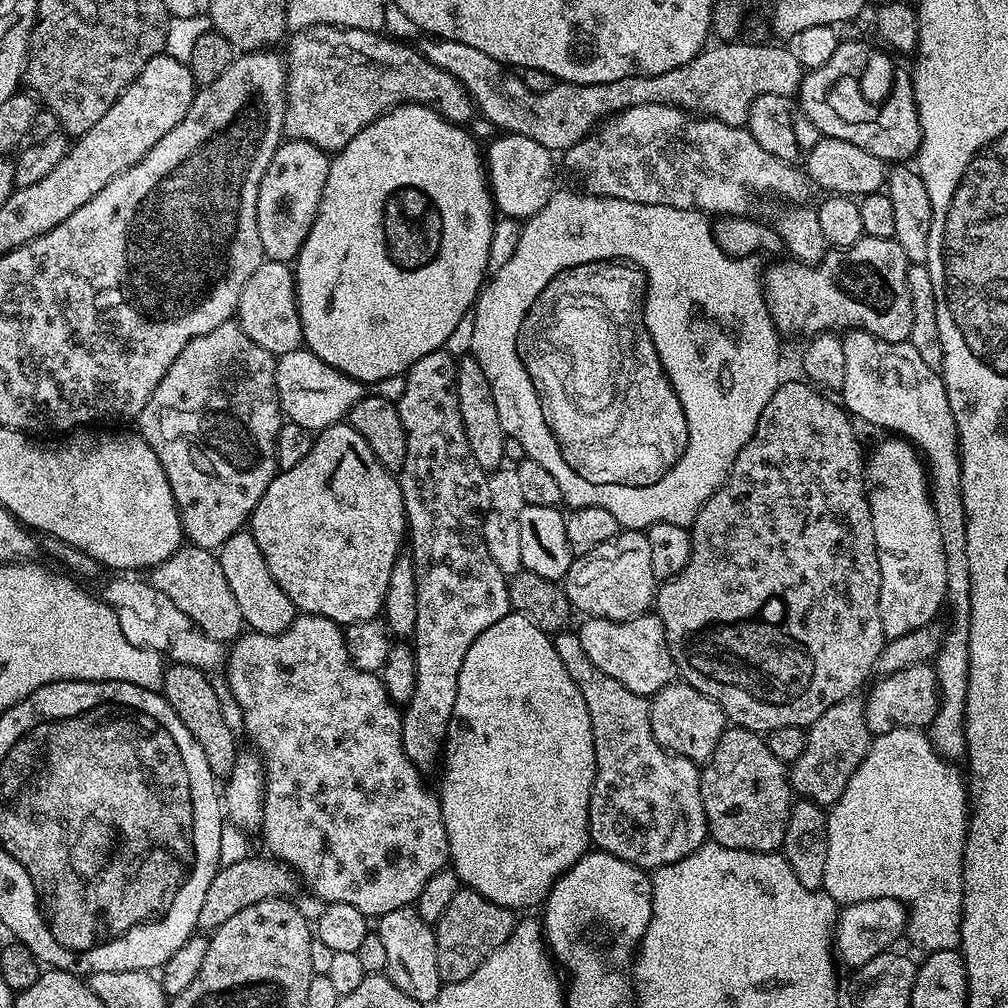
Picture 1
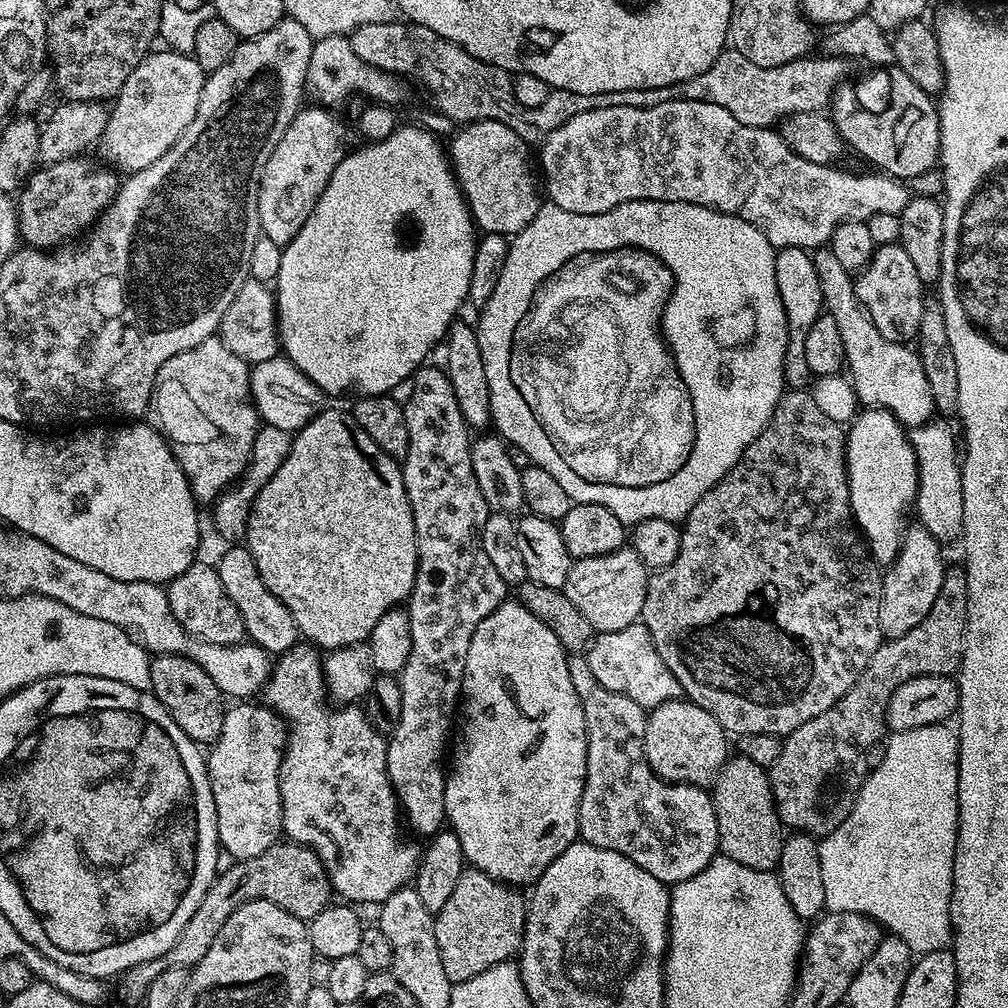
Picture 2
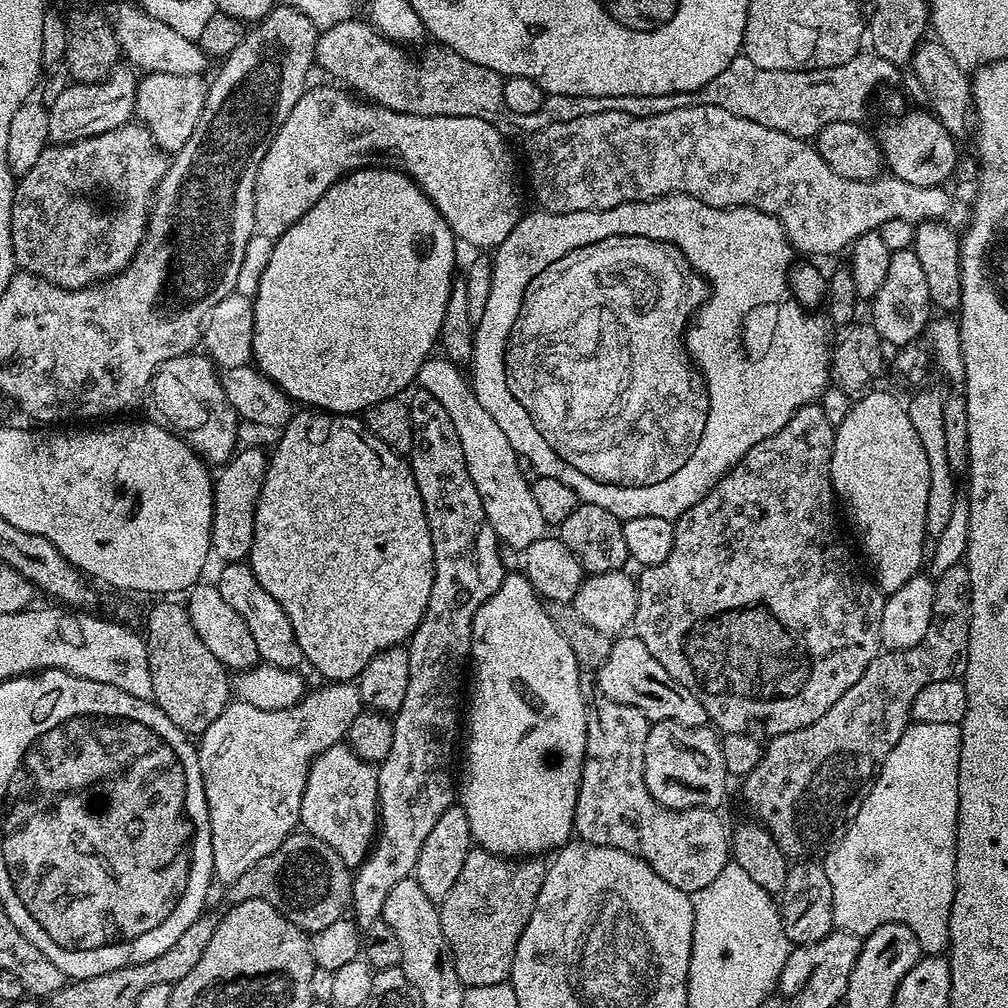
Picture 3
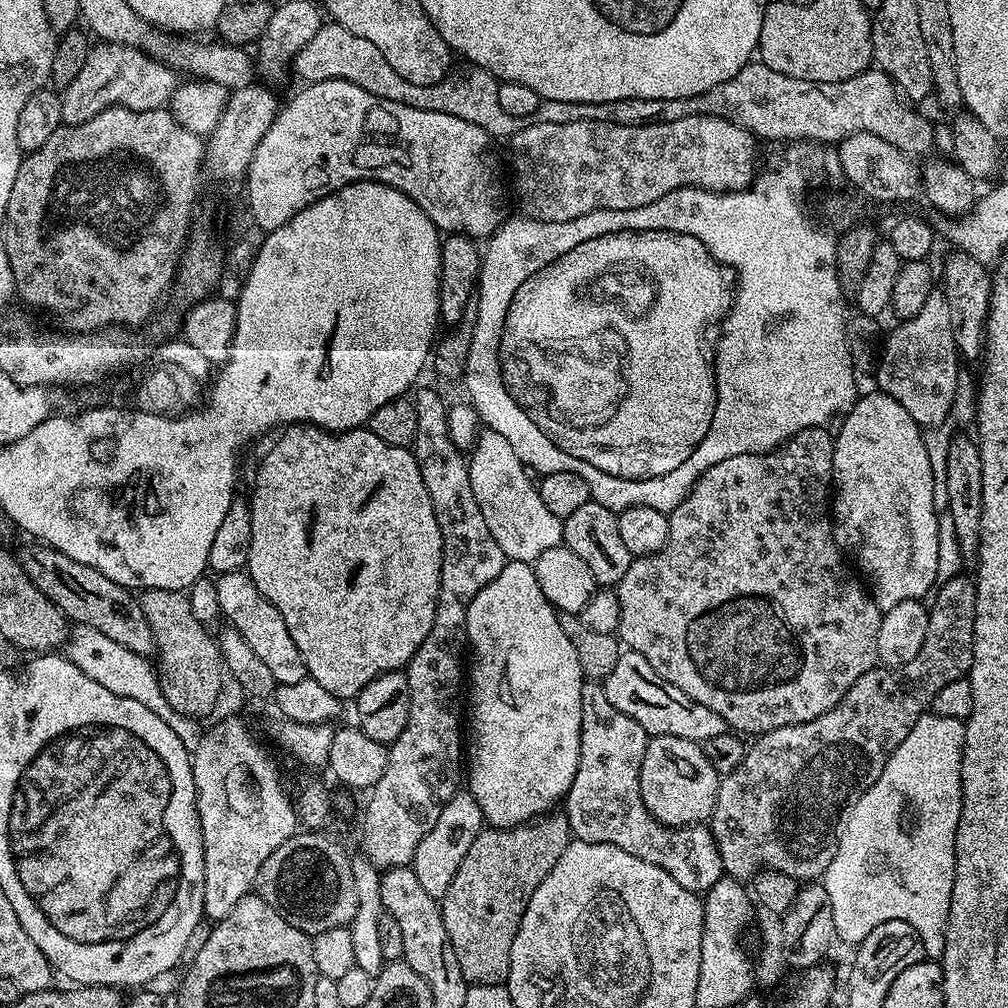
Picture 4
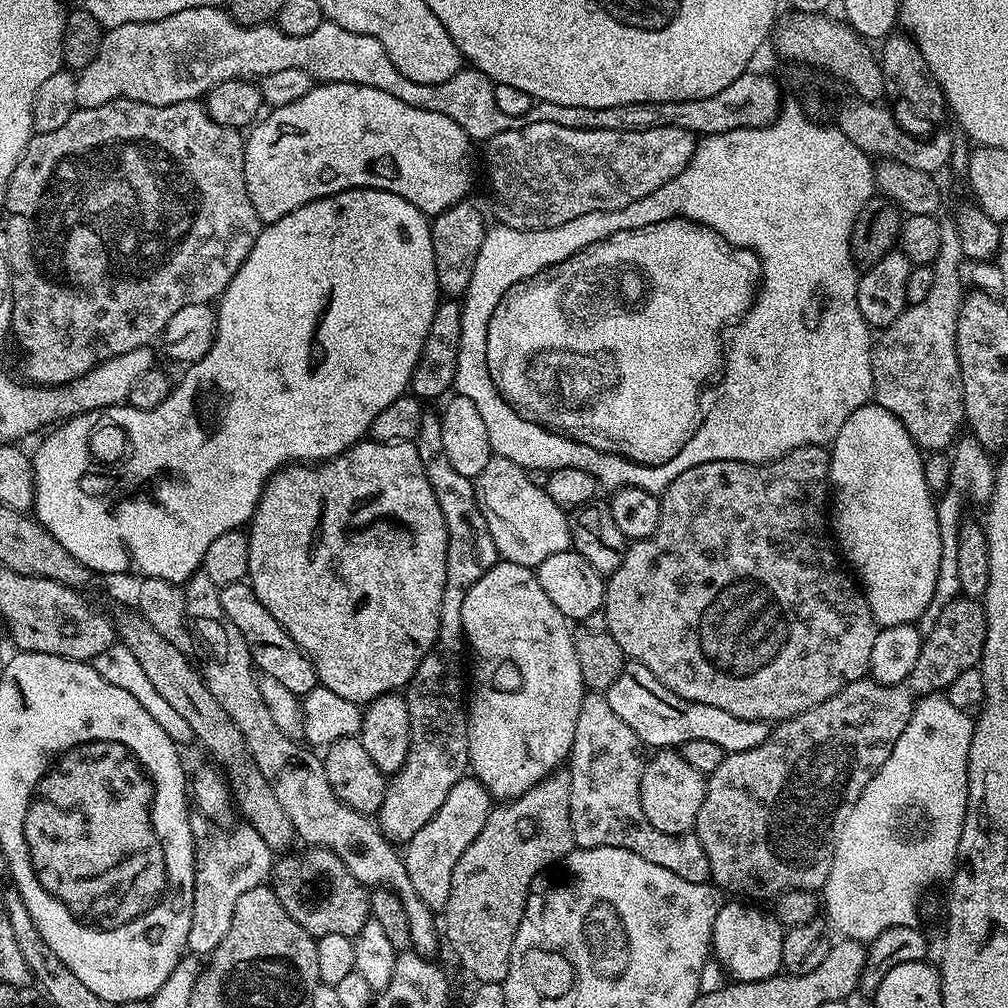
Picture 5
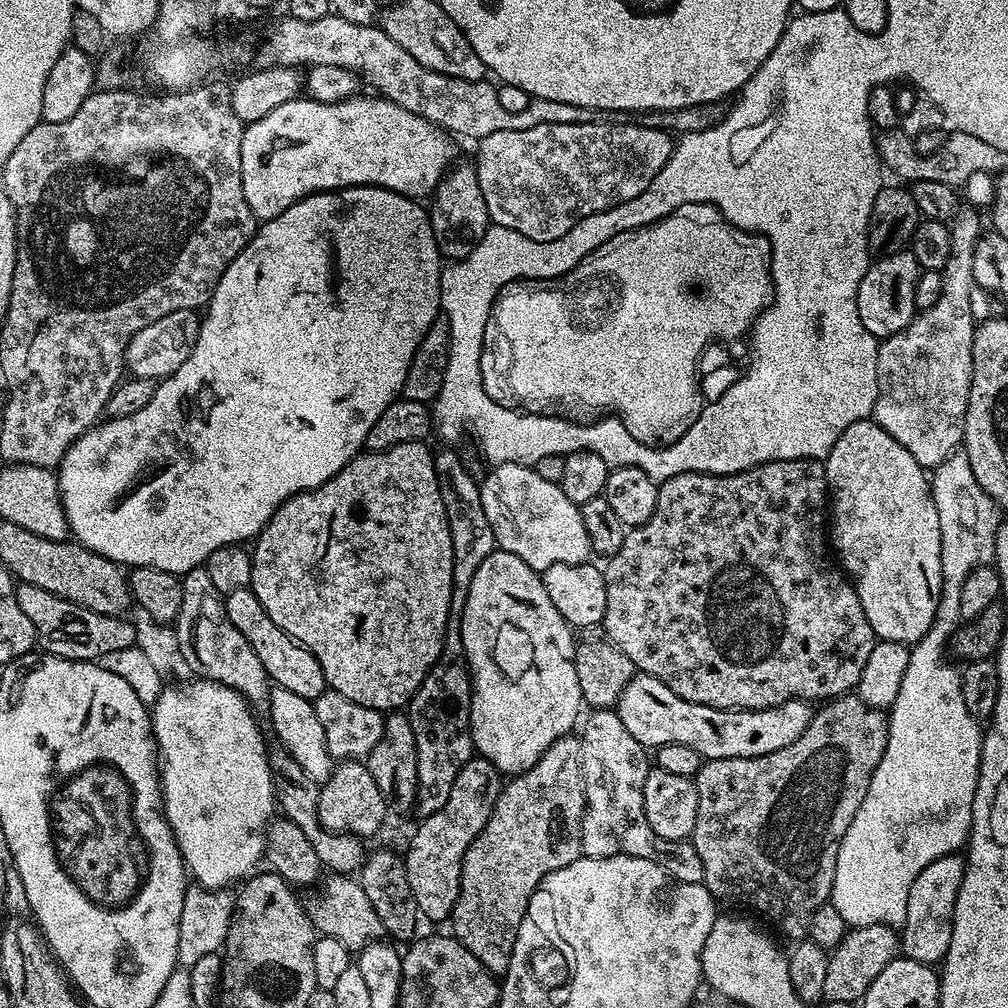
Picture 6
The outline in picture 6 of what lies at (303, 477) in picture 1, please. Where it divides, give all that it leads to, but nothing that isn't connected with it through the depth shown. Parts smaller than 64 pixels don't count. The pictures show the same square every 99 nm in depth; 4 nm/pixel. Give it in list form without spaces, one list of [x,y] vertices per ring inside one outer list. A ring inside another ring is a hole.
[[[423,440],[402,442],[381,452],[361,451],[334,478],[322,486],[308,492],[291,496],[270,518],[270,522],[255,537],[252,553],[252,593],[262,602],[266,614],[290,634],[322,666],[328,688],[350,698],[367,708],[374,708],[381,714],[400,710],[412,699],[412,695],[422,686],[426,674],[444,651],[444,632],[448,628],[450,598],[452,597],[452,575],[454,574],[454,546],[450,538],[450,526],[446,518],[446,506],[442,506],[442,494],[438,490],[438,474],[434,470],[434,452]]]

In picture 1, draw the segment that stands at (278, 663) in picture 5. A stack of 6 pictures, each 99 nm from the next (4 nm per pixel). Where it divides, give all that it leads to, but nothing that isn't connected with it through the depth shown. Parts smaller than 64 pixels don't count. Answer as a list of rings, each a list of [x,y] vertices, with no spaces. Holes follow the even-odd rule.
[[[241,530],[226,538],[224,545],[218,549],[218,559],[222,574],[226,574],[226,582],[238,602],[238,610],[242,610],[244,623],[251,631],[282,634],[290,627],[298,615],[298,609],[292,605],[290,598],[286,598],[282,586],[274,582],[274,574],[270,574],[270,568],[266,566],[262,550],[258,550],[258,542],[254,542],[251,531]]]

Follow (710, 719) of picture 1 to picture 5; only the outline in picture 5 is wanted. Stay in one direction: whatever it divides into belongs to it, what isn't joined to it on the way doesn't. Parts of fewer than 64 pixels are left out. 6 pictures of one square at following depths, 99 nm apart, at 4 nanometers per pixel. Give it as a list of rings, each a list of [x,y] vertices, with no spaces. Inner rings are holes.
[[[656,750],[647,757],[640,775],[640,797],[642,798],[642,814],[654,826],[654,830],[662,830],[662,834],[680,836],[684,832],[692,832],[696,826],[696,815],[702,810],[702,798],[706,794],[706,777],[676,750]]]

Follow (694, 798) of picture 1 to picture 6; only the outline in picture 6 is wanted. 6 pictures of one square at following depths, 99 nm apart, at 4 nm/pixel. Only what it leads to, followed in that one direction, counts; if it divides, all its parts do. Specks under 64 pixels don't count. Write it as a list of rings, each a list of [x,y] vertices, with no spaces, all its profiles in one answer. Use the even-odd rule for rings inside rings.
[[[598,708],[591,715],[588,721],[583,721],[584,732],[579,733],[584,783],[581,853],[594,858],[646,858],[665,868],[676,880],[703,884],[702,858],[698,858],[698,850],[694,850],[688,840],[658,838],[654,830],[650,830],[650,822],[646,822],[642,786],[646,786],[650,756],[644,745],[630,734],[630,730],[626,730],[626,726],[622,726],[622,718],[615,710]]]

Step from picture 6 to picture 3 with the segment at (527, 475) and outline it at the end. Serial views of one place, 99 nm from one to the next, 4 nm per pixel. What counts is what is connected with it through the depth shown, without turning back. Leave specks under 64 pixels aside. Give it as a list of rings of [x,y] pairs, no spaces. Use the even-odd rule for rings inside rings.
[[[431,356],[424,360],[419,368],[419,374],[416,382],[419,387],[433,394],[446,409],[446,414],[450,417],[450,422],[454,425],[454,430],[458,433],[458,440],[462,445],[463,458],[466,459],[467,470],[470,473],[471,481],[474,482],[475,489],[478,490],[479,497],[482,498],[483,509],[486,510],[487,520],[491,528],[495,531],[497,539],[512,550],[523,550],[528,548],[531,542],[537,541],[538,538],[545,535],[548,525],[542,518],[538,506],[535,505],[534,494],[531,483],[526,481],[517,469],[517,453],[510,442],[507,441],[506,434],[498,427],[498,422],[487,413],[486,408],[478,401],[477,394],[473,390],[471,381],[463,372],[459,365],[453,363],[444,356]]]

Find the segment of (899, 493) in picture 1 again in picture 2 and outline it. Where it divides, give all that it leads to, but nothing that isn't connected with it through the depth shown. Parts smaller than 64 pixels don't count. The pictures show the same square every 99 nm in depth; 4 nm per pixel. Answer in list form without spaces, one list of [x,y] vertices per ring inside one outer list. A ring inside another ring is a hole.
[[[919,522],[909,523],[905,527],[900,552],[882,576],[884,593],[880,603],[880,629],[885,640],[898,638],[906,634],[906,630],[914,630],[914,626],[918,626],[918,622],[930,614],[930,606],[934,606],[934,598],[938,598],[938,589],[942,586],[946,571],[940,549],[941,542],[932,537]]]

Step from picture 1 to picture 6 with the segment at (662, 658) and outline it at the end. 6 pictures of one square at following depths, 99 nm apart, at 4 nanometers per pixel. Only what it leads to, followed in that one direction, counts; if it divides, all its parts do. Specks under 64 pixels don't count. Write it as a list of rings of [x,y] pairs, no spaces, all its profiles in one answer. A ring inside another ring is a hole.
[[[643,674],[633,675],[614,710],[622,718],[622,726],[626,726],[645,749],[655,750],[664,744],[682,742],[682,746],[698,750],[704,760],[754,758],[782,750],[782,746],[790,746],[790,742],[810,726],[814,713],[813,705],[807,700],[787,700],[773,708],[739,710],[702,706],[678,698],[670,686]]]

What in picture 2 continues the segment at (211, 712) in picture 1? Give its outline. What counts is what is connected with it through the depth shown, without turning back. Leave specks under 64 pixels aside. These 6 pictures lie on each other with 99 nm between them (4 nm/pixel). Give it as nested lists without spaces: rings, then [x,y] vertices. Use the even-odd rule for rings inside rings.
[[[156,656],[150,666],[151,693],[164,709],[178,722],[178,726],[191,740],[201,746],[210,746],[222,730],[226,711],[226,697],[214,686],[210,674],[185,656]]]

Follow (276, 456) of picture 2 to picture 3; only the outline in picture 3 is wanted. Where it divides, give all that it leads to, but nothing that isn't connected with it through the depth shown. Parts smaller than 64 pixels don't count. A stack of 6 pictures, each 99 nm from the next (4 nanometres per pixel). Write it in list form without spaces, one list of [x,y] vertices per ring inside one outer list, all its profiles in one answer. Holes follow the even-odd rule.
[[[244,448],[228,459],[215,473],[212,481],[212,529],[211,555],[224,564],[239,564],[247,561],[254,542],[254,514],[262,482],[266,478],[269,453],[260,448]]]

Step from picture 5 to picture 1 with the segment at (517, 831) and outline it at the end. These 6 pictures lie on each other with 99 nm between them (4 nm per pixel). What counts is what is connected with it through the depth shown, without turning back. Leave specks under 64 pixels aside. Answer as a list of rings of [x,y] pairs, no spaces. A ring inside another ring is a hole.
[[[461,886],[458,894],[446,906],[446,914],[434,926],[436,933],[436,949],[438,950],[438,974],[444,984],[462,982],[462,978],[470,978],[474,970],[482,966],[482,962],[491,952],[500,951],[502,942],[514,935],[518,920],[517,913],[510,908],[503,908],[478,894],[472,888]]]

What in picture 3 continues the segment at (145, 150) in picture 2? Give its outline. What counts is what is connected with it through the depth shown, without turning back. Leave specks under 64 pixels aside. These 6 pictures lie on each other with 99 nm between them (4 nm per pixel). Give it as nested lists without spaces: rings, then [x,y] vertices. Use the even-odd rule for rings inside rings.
[[[149,72],[139,77],[135,119],[152,131],[154,142],[165,153],[176,153],[182,146],[186,146],[186,138],[194,134],[194,126],[198,126],[198,118],[202,118],[202,110],[206,106],[209,81],[204,79],[203,75],[158,72]]]

